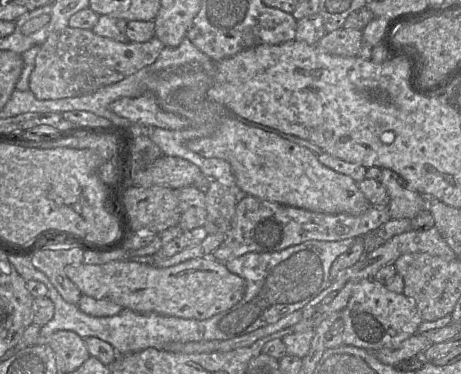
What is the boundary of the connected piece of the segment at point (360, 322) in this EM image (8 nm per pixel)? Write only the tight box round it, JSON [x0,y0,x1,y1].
[341,279,423,352]

